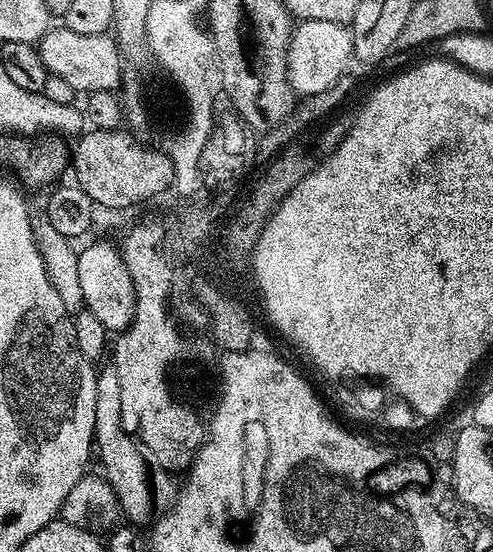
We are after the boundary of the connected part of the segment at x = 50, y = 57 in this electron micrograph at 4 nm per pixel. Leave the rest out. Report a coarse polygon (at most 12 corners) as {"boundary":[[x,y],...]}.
{"boundary":[[54,27],[37,50],[75,94],[117,90],[124,65],[105,33]]}

